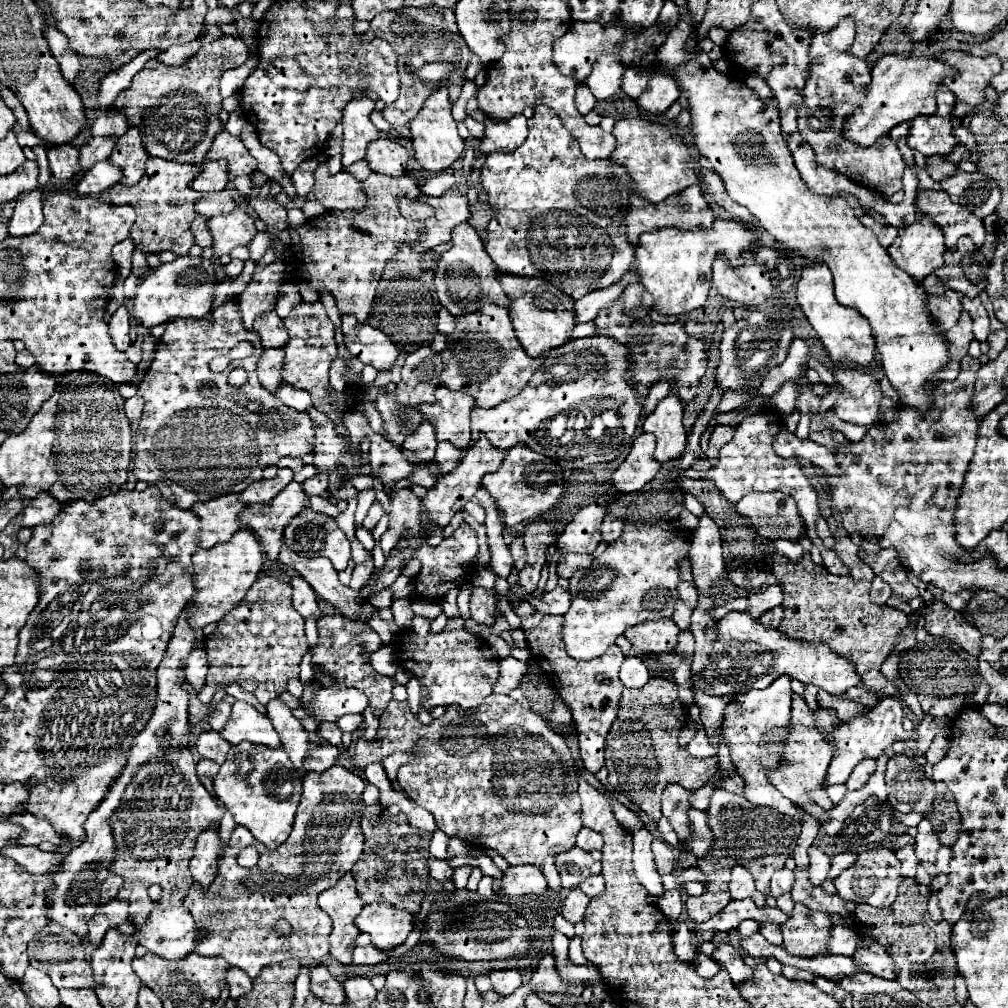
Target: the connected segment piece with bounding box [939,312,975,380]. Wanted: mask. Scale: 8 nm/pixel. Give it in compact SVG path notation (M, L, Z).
M969 312L961 314L961 320L957 324L957 328L951 328L947 332L947 338L951 342L951 368L943 370L939 374L939 380L955 380L959 376L959 368L961 368L961 358L967 354L973 336L973 318Z

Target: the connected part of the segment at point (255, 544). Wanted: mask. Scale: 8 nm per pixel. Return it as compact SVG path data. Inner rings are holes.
M247 528L235 532L227 544L213 546L209 550L199 548L193 554L193 570L195 570L193 584L197 588L197 594L193 596L193 602L191 602L191 606L193 606L193 612L189 616L191 628L195 628L195 630L205 628L207 624L223 620L223 616L227 612L233 612L233 608L241 604L241 600L247 596L249 588L259 578L261 568L263 568L261 542Z

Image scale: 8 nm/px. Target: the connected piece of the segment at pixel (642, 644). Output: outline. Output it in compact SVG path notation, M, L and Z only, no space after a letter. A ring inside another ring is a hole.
M671 618L641 622L625 630L637 652L669 652L678 644L679 626Z

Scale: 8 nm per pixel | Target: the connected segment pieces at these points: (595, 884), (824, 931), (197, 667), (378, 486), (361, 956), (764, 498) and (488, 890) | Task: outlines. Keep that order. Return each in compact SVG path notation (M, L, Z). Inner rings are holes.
M597 874L597 876L589 876L589 878L585 878L585 882L581 882L579 888L581 888L587 896L597 896L597 894L601 894L603 888L605 888L603 876L601 876L601 874Z
M795 904L793 916L781 926L783 946L789 954L801 958L815 958L829 954L829 936L833 930L831 916L825 912L811 912L805 904Z
M194 648L187 658L184 671L187 682L193 686L195 692L199 692L205 686L207 670L209 670L209 662L207 662L205 650L203 648Z
M372 472L371 475L374 479L374 489L376 492L376 499L381 503L385 513L388 513L389 507L390 507L390 497L389 495L384 491L382 483L377 479L375 476L375 472Z
M369 934L357 936L357 946L353 950L353 966L365 966L365 964L379 964L387 960L387 952L381 952L373 948Z
M751 492L735 504L735 510L751 520L751 526L759 536L769 540L785 538L799 544L799 536L805 532L805 522L799 514L797 502L783 492Z
M483 876L481 882L479 882L477 892L479 892L479 896L485 898L485 900L493 898L493 878L491 878L491 876Z

